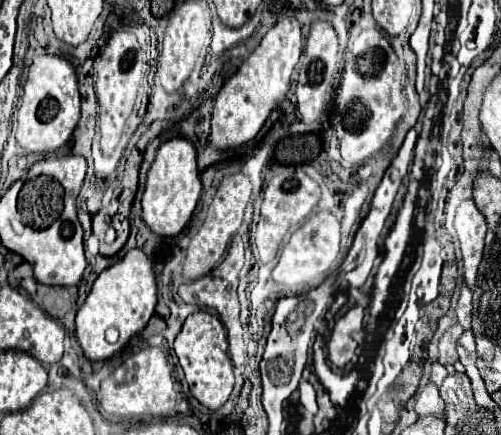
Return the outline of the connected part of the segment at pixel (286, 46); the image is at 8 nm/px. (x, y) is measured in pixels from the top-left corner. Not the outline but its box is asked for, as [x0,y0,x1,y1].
[209,17,303,149]

